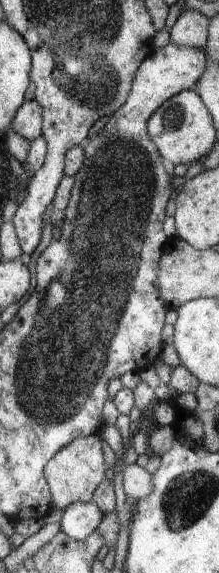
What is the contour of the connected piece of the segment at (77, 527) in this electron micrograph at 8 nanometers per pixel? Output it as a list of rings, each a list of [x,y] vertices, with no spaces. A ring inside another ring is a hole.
[[[75,501],[64,509],[60,520],[60,531],[76,541],[87,538],[88,534],[96,530],[104,517],[93,502]]]

